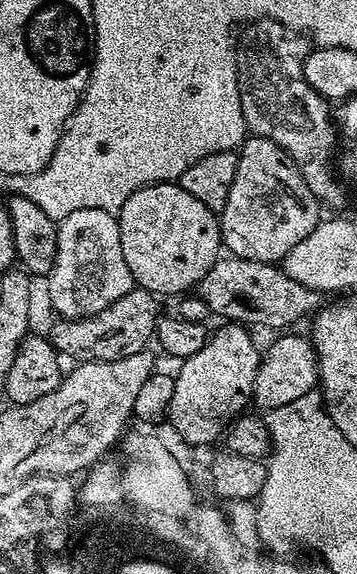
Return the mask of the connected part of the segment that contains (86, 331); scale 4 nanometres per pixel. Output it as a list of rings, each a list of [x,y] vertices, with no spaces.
[[[133,288],[128,295],[116,299],[112,307],[91,317],[77,319],[58,319],[48,332],[48,339],[63,358],[75,357],[75,362],[115,361],[128,355],[136,355],[147,348],[155,336],[160,312],[159,298],[146,289]]]

